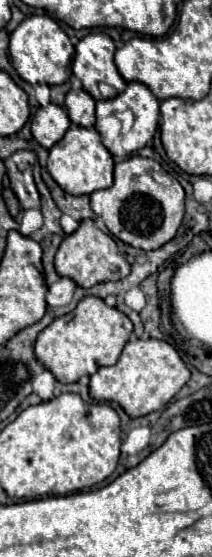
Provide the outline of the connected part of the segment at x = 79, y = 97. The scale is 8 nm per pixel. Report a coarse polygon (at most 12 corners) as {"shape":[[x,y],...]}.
{"shape":[[86,91],[66,93],[72,123],[92,129],[96,101]]}

